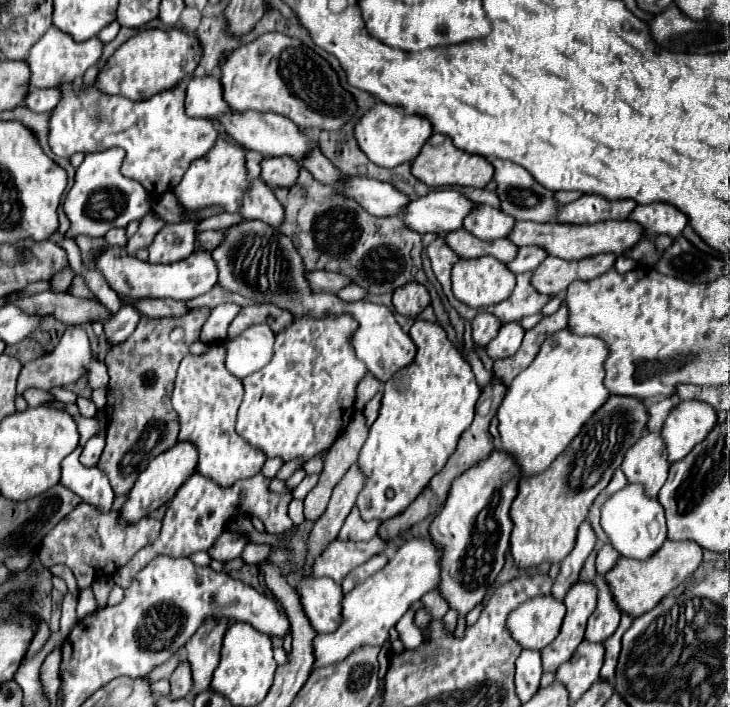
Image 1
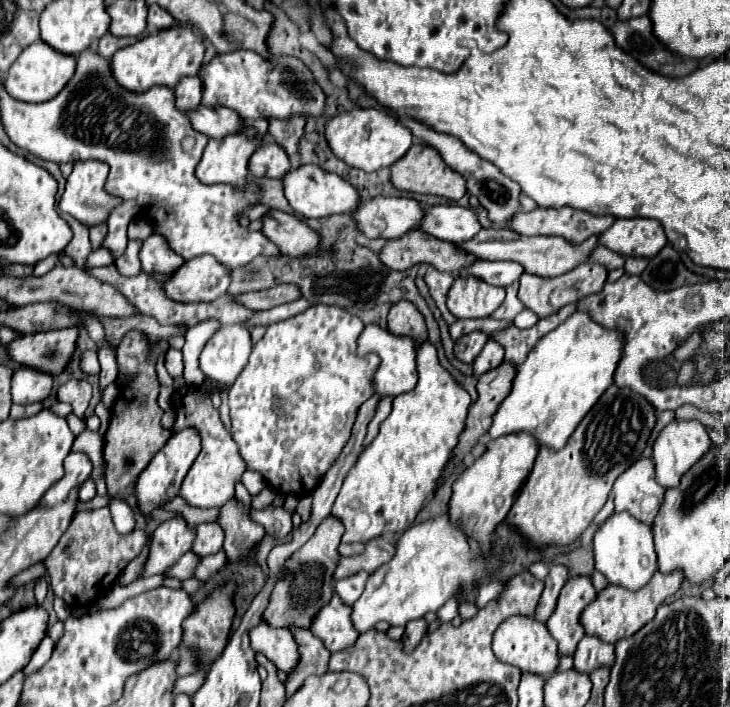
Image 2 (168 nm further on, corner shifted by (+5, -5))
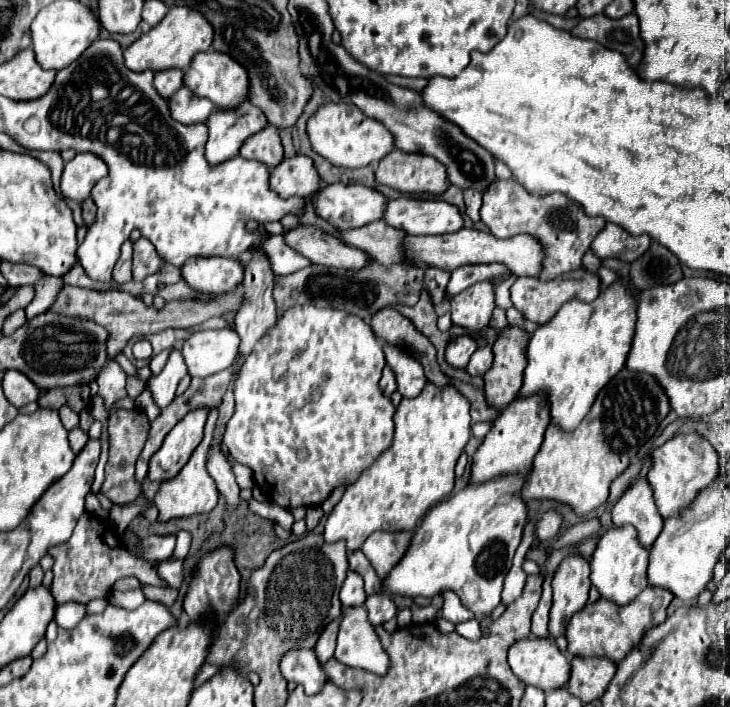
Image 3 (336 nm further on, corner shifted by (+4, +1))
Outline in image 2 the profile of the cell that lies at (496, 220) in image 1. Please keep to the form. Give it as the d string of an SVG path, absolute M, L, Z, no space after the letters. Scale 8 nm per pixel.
M429 206L425 208L423 220L419 230L447 242L457 240L471 240L479 230L481 224L473 210L461 206Z

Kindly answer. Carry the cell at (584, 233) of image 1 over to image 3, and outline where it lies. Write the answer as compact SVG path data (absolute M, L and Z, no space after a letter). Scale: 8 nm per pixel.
M462 228L454 234L442 236L406 236L406 262L426 262L428 266L448 268L454 270L464 264L492 264L502 262L506 264L516 276L538 276L542 272L542 244L538 238L530 238L528 234L518 234L514 238L494 238L490 232Z

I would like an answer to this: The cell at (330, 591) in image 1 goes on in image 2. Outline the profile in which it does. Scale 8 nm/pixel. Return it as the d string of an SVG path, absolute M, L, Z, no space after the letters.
M333 596L333 600L321 608L317 620L313 620L311 632L325 642L329 652L347 650L355 646L355 640L359 638L351 622L351 606L341 604L339 596Z

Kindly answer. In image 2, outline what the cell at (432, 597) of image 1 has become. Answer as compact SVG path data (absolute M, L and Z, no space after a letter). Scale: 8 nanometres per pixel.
M449 600L449 602L445 602L439 610L437 610L437 616L439 616L439 620L441 622L451 622L459 612L457 612L457 600Z

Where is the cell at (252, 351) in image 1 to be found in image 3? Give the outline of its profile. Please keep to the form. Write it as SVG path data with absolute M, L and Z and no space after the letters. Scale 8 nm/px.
M232 328L222 330L200 330L192 334L184 346L184 362L190 376L206 378L226 370L238 356L240 338Z

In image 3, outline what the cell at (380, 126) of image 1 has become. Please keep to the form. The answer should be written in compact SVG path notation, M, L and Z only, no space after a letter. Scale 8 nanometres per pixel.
M334 102L322 104L316 110L316 114L308 120L308 134L310 134L310 142L312 142L314 152L318 152L326 160L330 160L334 166L342 166L342 168L362 168L368 164L376 164L386 154L390 154L394 150L394 134L388 134L388 130L378 120L364 118L360 114L360 110L350 104L334 104Z

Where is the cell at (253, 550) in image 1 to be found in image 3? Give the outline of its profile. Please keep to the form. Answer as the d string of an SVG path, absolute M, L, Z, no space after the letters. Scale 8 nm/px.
M166 560L158 564L158 574L170 588L180 588L184 582L184 560Z

